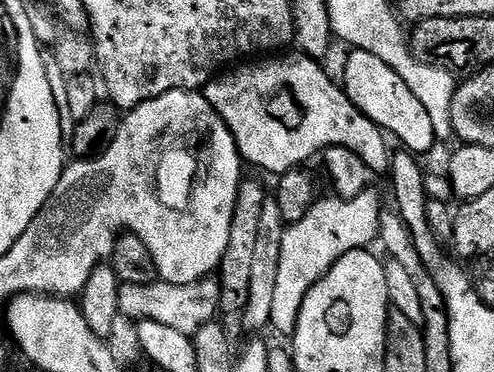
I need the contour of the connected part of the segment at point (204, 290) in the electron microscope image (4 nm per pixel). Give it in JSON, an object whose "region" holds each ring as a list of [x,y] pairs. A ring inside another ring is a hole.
{"region":[[[212,275],[205,277],[203,281],[185,285],[157,280],[152,283],[130,283],[120,286],[120,317],[129,317],[132,323],[163,323],[166,327],[182,331],[182,335],[193,338],[200,327],[217,320],[219,313],[220,282]]]}

